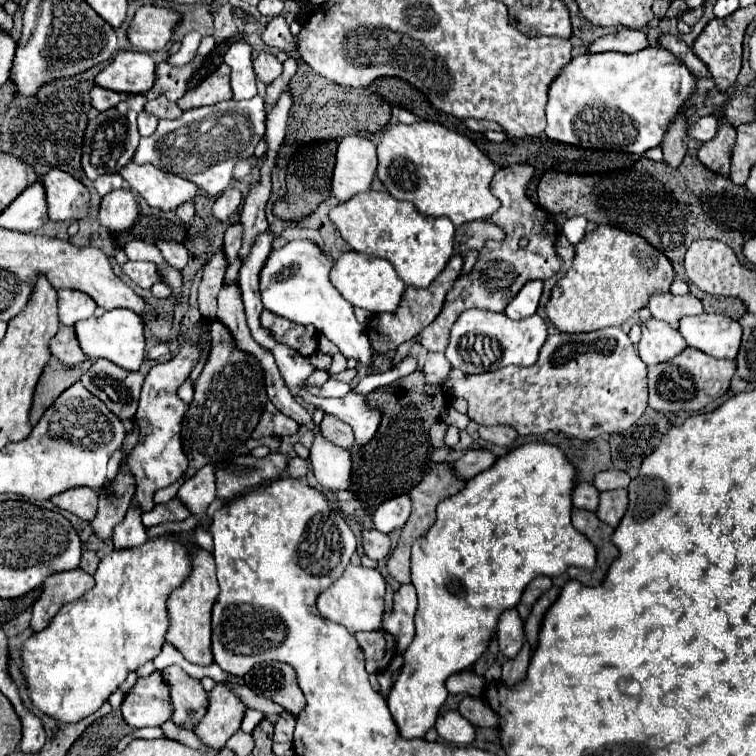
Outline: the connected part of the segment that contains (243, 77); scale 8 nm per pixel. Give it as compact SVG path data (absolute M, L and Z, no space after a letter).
M241 39L235 41L225 53L225 63L231 67L231 89L233 99L251 99L257 95L257 79L251 67L251 45Z

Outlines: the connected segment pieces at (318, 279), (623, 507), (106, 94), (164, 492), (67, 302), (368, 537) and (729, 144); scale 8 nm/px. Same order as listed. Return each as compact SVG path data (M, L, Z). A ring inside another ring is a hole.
M291 241L283 249L277 249L269 255L263 271L261 271L261 295L265 309L301 323L313 325L319 333L323 333L329 341L333 341L345 357L357 359L361 365L371 363L369 339L365 335L365 327L357 323L353 305L337 295L335 287L329 281L329 271L333 269L333 261L323 253L323 249L313 241Z
M613 489L613 491L603 491L599 493L599 507L597 507L597 517L611 525L617 527L621 517L627 511L627 489Z
M93 87L93 93L91 93L91 103L97 111L107 111L125 99L127 99L127 93L117 93L105 87Z
M181 477L177 483L173 483L173 485L169 485L167 489L161 489L161 491L157 491L155 493L155 503L167 503L169 499L173 499L175 495L177 495L177 491L179 491L179 487L185 483L185 477Z
M61 289L59 291L59 321L63 325L73 325L81 319L89 319L95 311L95 301L83 291Z
M363 529L361 531L361 537L363 537L363 551L369 559L375 559L375 561L381 561L389 555L389 549L391 549L391 541L385 533L379 533L375 529Z
M721 123L717 129L717 135L703 143L697 151L697 159L713 173L717 175L729 175L729 155L735 143L735 129L729 123Z

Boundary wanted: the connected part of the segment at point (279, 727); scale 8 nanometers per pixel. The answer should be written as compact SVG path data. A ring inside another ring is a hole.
M281 713L279 721L275 723L273 741L277 741L277 743L291 743L293 741L293 729L295 729L295 717L291 713Z

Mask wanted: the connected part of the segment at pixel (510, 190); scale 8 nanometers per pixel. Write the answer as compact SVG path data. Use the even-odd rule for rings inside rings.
M509 165L509 167L495 171L493 181L491 181L491 193L501 201L501 207L491 217L491 223L505 229L505 239L485 243L485 247L481 249L479 257L477 257L475 267L467 275L463 275L455 281L453 289L447 293L445 305L443 305L441 313L437 315L437 319L429 327L425 327L425 331L419 335L419 343L427 351L445 353L451 327L463 311L467 311L471 307L503 311L507 307L507 303L519 293L519 289L527 281L533 281L533 279L545 281L559 271L559 267L563 263L555 251L559 229L557 229L553 217L539 205L531 203L529 197L525 195L525 187L527 187L531 175L533 175L531 165ZM521 237L529 239L527 247L519 247Z

